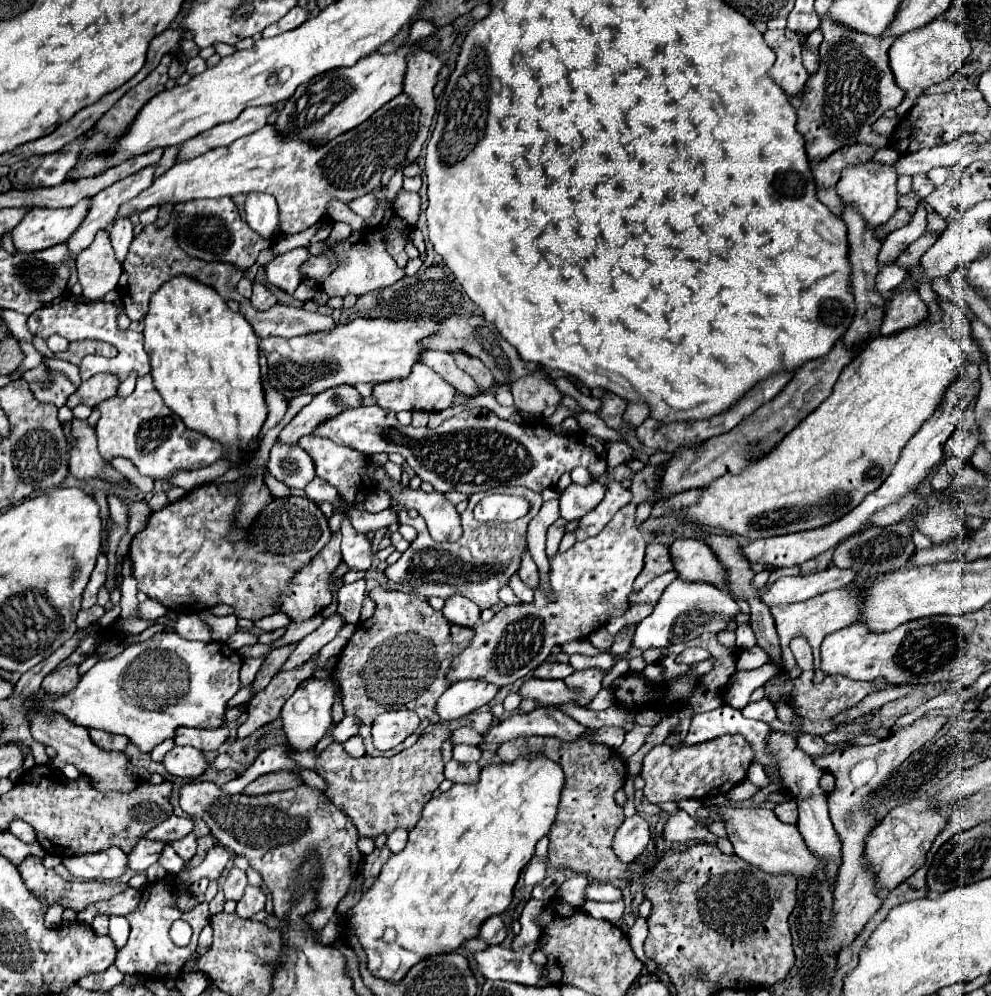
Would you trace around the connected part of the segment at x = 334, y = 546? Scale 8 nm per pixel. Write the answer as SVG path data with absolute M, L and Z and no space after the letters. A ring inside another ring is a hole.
M332 534L330 542L314 556L314 560L302 568L294 580L292 580L292 588L288 592L288 596L284 598L284 604L282 604L282 612L292 620L292 622L304 622L304 620L310 620L312 616L316 616L322 608L326 608L330 602L332 602L332 594L328 590L328 580L330 580L330 574L334 572L334 568L340 564L342 560L342 554L340 554L340 534Z

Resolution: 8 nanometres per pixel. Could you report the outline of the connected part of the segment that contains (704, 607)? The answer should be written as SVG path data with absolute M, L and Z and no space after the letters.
M676 578L660 596L654 612L636 626L632 644L640 650L648 650L648 648L666 648L676 642L688 642L702 634L702 626L706 626L706 632L720 632L724 630L724 626L736 620L738 614L740 606L730 592L720 590L714 584L688 582Z

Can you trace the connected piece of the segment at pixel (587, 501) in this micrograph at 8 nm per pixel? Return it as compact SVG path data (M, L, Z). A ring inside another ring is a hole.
M570 484L564 490L564 494L560 494L560 516L566 520L582 518L604 498L604 490L606 488L602 484L592 484L592 486Z

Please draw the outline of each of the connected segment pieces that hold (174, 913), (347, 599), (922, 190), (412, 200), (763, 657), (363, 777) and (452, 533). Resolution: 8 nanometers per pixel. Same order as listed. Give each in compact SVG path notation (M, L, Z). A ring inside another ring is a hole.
M160 880L160 882L152 882L146 886L144 890L144 900L140 902L140 906L136 908L136 912L132 912L128 916L128 922L132 926L130 930L130 938L128 942L118 950L118 956L116 956L116 962L114 966L124 972L124 974L152 974L158 966L158 962L166 962L170 966L170 976L176 978L180 974L180 966L184 966L184 962L196 952L196 944L198 944L198 934L200 930L210 922L210 912L208 912L208 904L202 902L198 904L194 910L182 914L174 908L174 900L172 900L172 886L166 882L166 880ZM174 920L186 920L194 934L192 934L192 940L188 946L184 948L178 948L170 938L168 938L168 930L172 926Z
M365 579L344 584L339 589L337 612L344 618L344 624L360 623L360 612L366 596Z
M914 174L912 180L914 180L914 182L912 182L912 190L914 190L916 196L922 198L922 200L936 188L936 186L930 182L930 178L928 178L926 174Z
M400 192L396 196L394 210L402 220L406 220L406 224L414 226L418 220L418 214L420 214L420 196L410 194L410 192Z
M754 646L754 648L750 648L750 650L744 650L744 652L740 654L738 660L742 660L742 662L738 664L738 668L752 670L752 668L758 668L758 666L766 664L766 662L770 660L770 654L768 654L764 648Z
M436 728L436 734L422 734L418 742L392 758L350 758L342 744L332 742L318 758L312 752L290 752L290 756L306 768L316 770L328 784L324 796L338 806L358 828L360 836L376 838L380 834L392 834L392 830L412 830L424 804L432 798L432 792L444 780L444 762L440 746L450 738L448 730Z
M380 466L368 468L372 472L372 478L378 482L380 490L386 490L392 500L392 510L396 510L398 504L404 508L416 508L420 516L426 520L430 536L436 542L456 542L462 536L462 522L460 514L456 512L454 504L448 502L440 492L422 492L422 490L412 490L404 488L398 482L392 482L386 472Z

